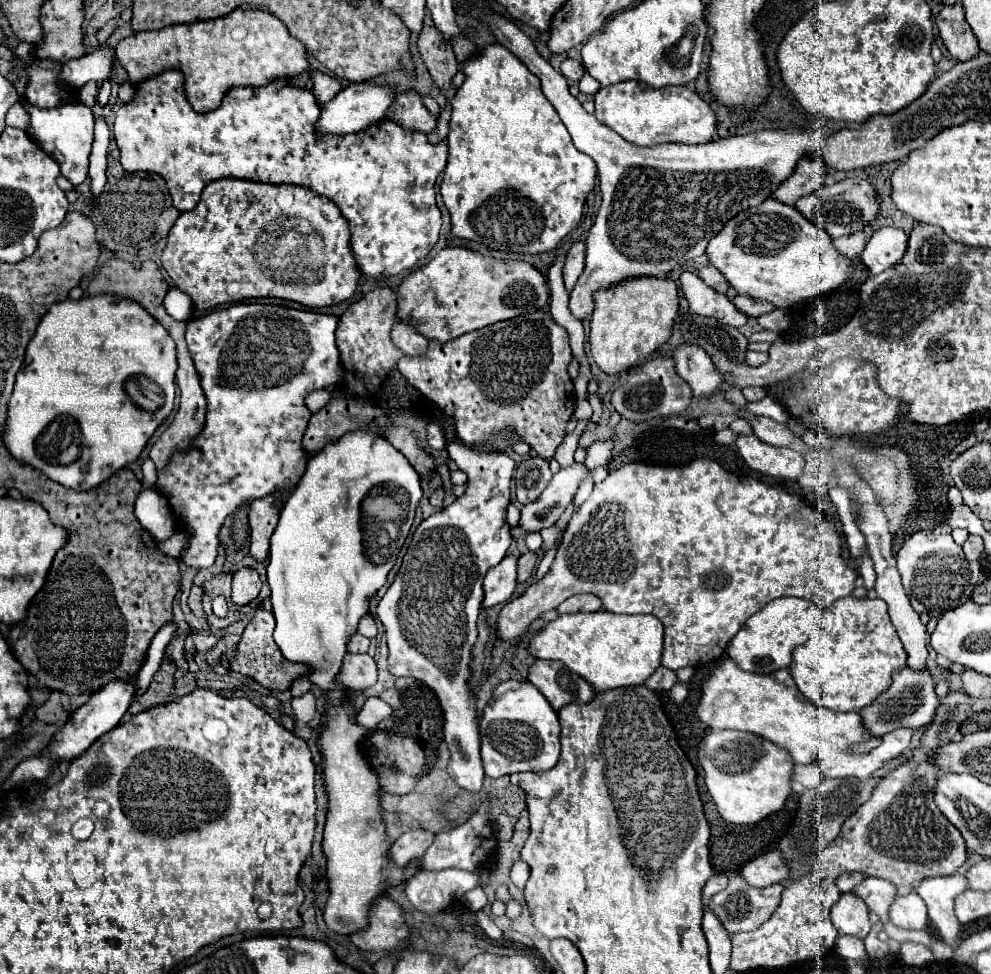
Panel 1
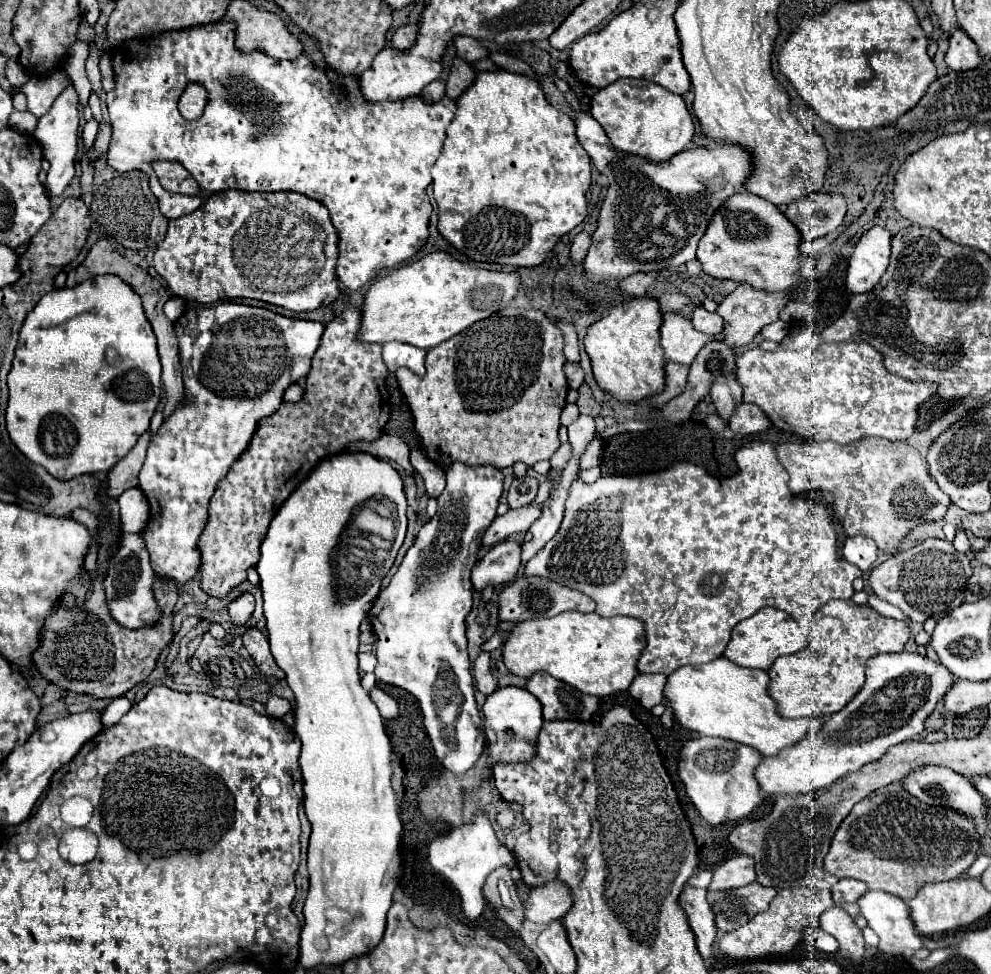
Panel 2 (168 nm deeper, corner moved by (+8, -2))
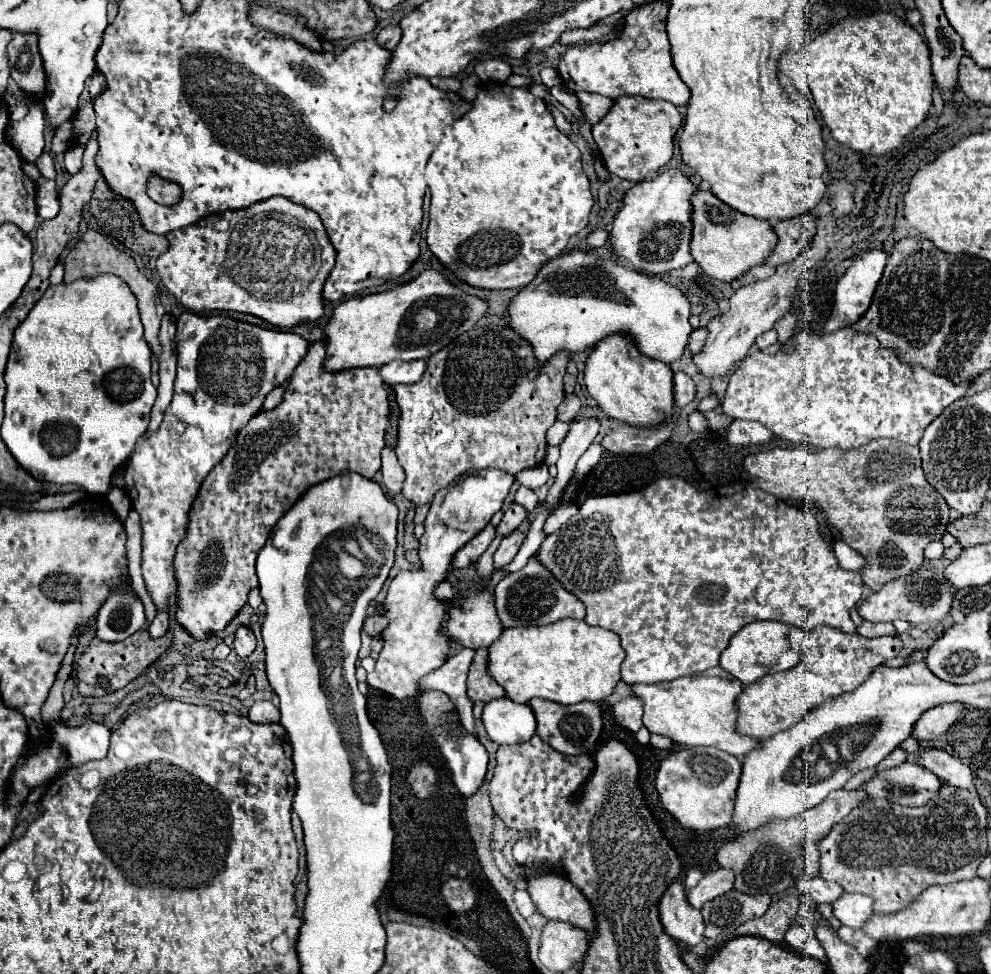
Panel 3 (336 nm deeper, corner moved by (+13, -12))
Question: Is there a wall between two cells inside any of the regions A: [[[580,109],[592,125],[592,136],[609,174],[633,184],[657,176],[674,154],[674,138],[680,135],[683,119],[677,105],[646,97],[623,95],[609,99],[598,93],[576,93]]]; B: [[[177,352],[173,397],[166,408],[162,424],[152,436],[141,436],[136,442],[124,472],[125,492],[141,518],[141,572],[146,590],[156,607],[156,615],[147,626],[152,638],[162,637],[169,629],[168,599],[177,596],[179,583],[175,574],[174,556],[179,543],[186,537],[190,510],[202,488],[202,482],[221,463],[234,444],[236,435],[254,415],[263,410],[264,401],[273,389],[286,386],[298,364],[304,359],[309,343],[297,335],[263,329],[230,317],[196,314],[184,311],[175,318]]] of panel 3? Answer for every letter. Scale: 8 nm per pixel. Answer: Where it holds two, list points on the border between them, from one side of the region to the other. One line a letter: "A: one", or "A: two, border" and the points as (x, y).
A: two, border (613, 100), (606, 112), (592, 126)
B: one

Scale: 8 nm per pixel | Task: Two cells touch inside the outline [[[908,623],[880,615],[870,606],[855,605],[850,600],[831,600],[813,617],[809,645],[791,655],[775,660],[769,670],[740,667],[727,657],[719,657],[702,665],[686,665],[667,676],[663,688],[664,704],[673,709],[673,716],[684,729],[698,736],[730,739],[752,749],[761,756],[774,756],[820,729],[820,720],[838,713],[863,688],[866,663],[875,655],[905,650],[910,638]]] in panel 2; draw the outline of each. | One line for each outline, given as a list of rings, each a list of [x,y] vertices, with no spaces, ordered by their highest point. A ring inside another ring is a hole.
[[[831,600],[820,607],[815,616],[813,617],[813,625],[811,625],[811,635],[809,635],[809,645],[804,647],[803,650],[798,651],[798,653],[794,653],[791,655],[784,655],[775,660],[775,664],[771,666],[767,673],[769,675],[769,687],[768,693],[769,696],[772,697],[773,701],[776,703],[777,712],[780,713],[782,717],[788,719],[801,719],[801,718],[811,718],[821,720],[826,716],[832,715],[832,713],[838,713],[851,701],[857,693],[863,688],[863,684],[866,681],[866,663],[868,660],[871,660],[871,657],[875,657],[875,655],[886,654],[886,653],[898,653],[905,650],[905,645],[910,638],[910,629],[908,623],[902,620],[897,620],[893,618],[887,618],[883,615],[880,615],[875,609],[870,606],[860,606],[855,605],[850,600]]]
[[[722,656],[702,665],[680,667],[668,675],[663,688],[664,704],[673,709],[679,725],[698,736],[730,739],[756,749],[761,756],[774,756],[818,731],[820,720],[782,717],[769,696],[769,681],[767,670],[740,667]]]

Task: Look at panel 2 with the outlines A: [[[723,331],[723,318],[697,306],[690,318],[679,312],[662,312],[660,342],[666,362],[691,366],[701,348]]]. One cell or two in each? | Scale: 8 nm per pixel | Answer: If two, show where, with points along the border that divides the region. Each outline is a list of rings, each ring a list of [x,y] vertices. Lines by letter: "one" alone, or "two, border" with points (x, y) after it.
A: two, border (690, 318), (691, 324), (697, 330), (713, 337)

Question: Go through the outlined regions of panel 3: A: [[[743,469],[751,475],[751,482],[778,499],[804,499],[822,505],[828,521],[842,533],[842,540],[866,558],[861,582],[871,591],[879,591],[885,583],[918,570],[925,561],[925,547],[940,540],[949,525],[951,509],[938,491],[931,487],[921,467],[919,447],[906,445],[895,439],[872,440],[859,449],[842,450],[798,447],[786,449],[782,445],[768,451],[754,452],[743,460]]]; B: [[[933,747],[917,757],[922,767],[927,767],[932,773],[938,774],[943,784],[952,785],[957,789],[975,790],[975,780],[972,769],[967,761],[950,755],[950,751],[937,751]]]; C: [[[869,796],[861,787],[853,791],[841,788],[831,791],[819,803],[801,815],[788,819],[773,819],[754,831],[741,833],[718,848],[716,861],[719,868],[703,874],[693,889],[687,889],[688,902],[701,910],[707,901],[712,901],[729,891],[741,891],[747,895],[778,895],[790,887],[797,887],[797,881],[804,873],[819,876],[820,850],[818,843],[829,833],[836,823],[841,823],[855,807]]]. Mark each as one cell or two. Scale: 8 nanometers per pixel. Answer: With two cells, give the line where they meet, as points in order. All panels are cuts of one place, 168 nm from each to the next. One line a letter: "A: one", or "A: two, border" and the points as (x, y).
A: one
B: one
C: two, border (719, 866), (729, 868), (733, 872), (734, 889)

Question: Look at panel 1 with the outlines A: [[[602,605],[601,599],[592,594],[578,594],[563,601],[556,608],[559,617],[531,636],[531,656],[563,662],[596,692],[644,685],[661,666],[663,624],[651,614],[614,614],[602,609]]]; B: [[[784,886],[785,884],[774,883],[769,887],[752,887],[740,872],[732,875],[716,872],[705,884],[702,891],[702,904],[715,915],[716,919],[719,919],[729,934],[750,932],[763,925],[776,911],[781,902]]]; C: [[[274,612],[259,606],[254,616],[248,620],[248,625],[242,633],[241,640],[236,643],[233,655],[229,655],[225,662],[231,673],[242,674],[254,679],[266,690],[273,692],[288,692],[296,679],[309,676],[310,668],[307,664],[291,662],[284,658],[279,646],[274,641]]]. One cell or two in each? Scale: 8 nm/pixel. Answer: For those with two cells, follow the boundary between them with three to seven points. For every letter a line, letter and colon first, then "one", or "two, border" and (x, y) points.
A: two, border (601, 609), (580, 611), (560, 614)
B: two, border (730, 875), (726, 887), (710, 899), (707, 907)
C: one

